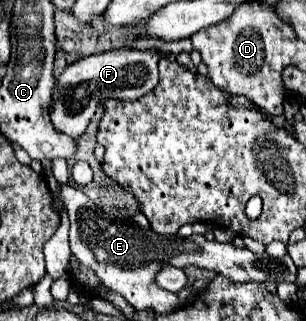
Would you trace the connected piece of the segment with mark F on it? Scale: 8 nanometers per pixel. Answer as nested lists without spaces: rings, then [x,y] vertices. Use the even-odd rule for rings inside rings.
[[[112,50],[102,54],[92,54],[86,58],[68,64],[64,74],[68,74],[68,84],[64,88],[56,88],[54,102],[50,106],[50,120],[58,132],[68,134],[72,138],[80,138],[90,118],[94,116],[100,100],[116,98],[116,100],[138,100],[144,94],[152,92],[158,78],[158,60],[160,54],[156,50]]]

